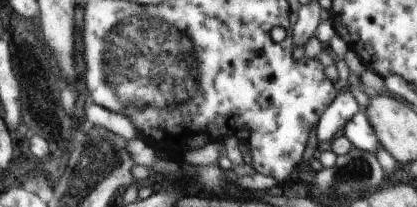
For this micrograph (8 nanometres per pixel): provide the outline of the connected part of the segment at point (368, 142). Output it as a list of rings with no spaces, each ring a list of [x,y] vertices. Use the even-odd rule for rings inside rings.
[[[358,110],[346,121],[340,134],[350,141],[352,147],[358,148],[362,152],[375,154],[376,148],[378,148],[377,135],[374,134],[372,126],[362,110]]]

